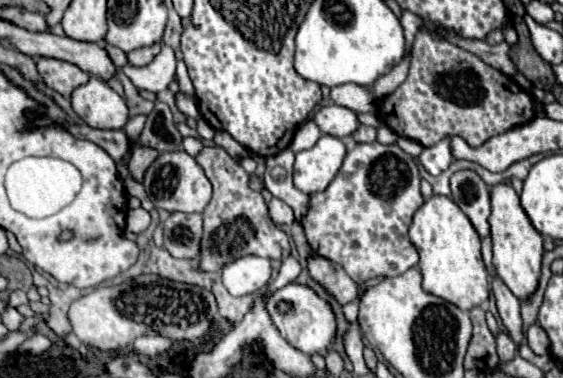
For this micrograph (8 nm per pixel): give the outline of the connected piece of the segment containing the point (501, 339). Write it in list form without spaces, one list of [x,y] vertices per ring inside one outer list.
[[[498,332],[498,336],[496,336],[496,346],[498,346],[498,354],[500,354],[500,360],[502,360],[502,362],[508,362],[508,358],[514,358],[514,356],[516,356],[516,346],[514,346],[514,342],[508,338],[508,334]]]

